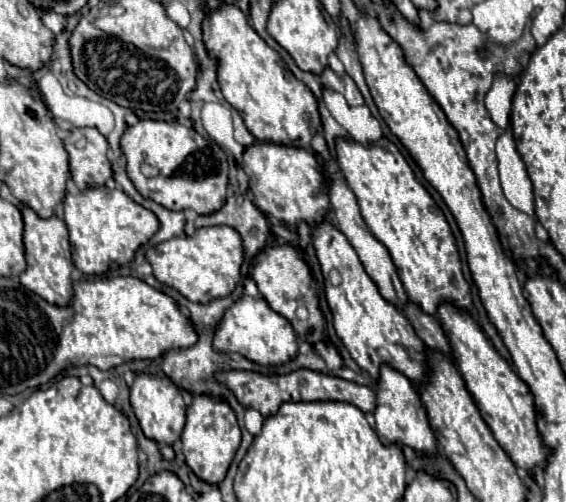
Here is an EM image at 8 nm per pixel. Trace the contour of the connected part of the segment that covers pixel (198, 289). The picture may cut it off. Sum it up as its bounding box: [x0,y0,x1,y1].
[147,227,245,303]

